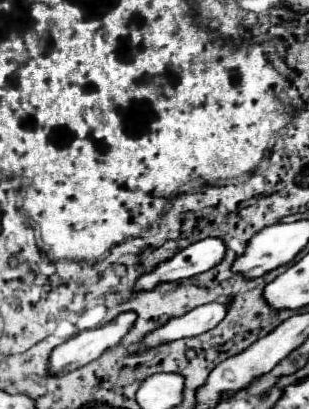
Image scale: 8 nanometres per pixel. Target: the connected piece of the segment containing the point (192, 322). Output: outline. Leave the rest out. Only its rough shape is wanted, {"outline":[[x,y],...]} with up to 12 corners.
{"outline":[[231,297],[195,307],[149,333],[143,347],[201,335],[217,327]]}

